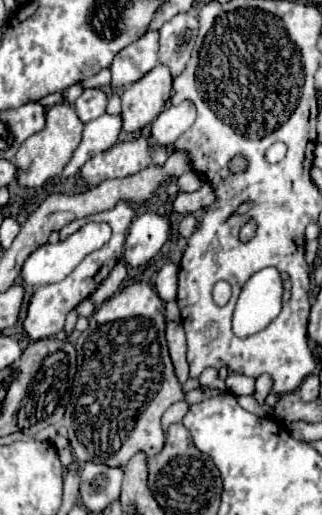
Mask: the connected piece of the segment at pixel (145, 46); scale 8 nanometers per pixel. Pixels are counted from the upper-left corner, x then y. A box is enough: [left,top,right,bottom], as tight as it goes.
[112,30,158,88]

